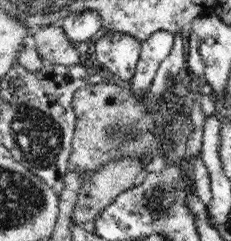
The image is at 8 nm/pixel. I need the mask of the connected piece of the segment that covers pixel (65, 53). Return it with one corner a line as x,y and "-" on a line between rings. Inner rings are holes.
60,24
34,29
35,51
44,64
72,66
84,62
83,47
66,37

